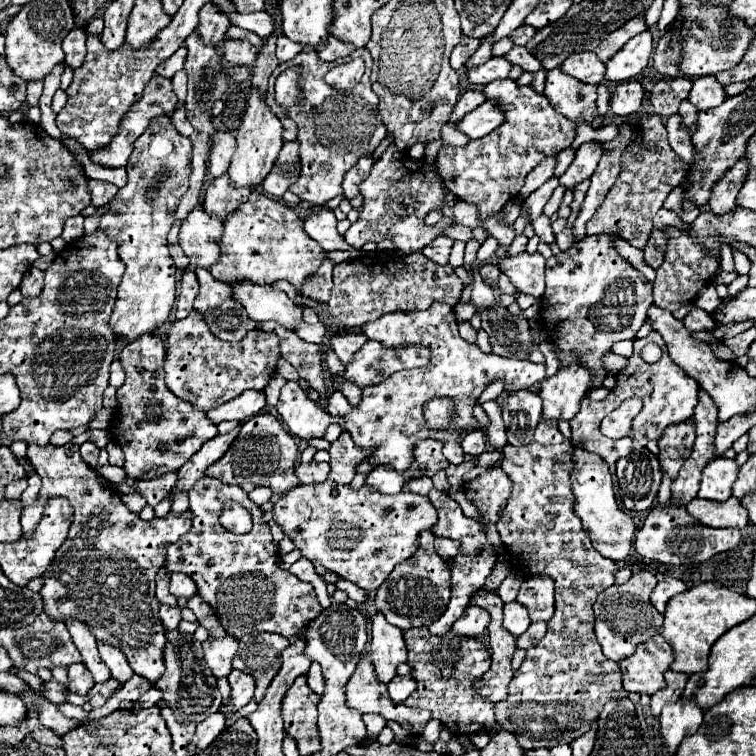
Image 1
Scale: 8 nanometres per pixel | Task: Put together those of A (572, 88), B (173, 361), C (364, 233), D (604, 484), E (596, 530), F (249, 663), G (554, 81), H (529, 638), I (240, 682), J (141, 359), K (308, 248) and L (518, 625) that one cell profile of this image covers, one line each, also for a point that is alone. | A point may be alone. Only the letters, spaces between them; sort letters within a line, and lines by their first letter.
A G
B
C
D E
F
H
I
J
K
L

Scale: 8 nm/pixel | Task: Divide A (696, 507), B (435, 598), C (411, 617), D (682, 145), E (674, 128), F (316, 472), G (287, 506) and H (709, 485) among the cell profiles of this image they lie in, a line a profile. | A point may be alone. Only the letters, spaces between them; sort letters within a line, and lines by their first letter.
A
B C
D E
F
G
H

